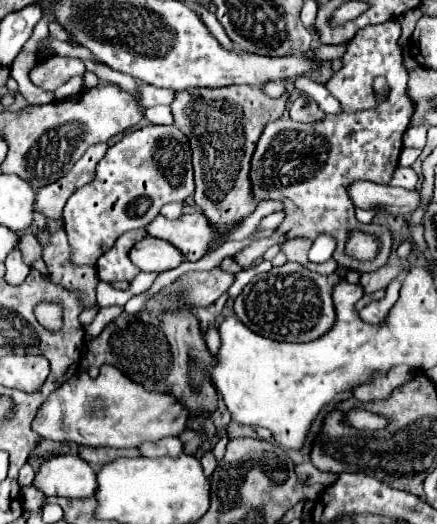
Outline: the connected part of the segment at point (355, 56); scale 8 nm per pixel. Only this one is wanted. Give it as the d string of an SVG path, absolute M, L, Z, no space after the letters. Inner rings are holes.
M387 20L385 24L361 28L355 34L355 38L347 44L347 50L341 56L343 66L335 70L333 76L325 82L325 88L335 98L339 98L343 106L341 116L327 114L321 122L313 124L301 124L279 118L279 122L275 120L265 126L257 142L257 148L251 156L249 180L253 184L253 198L257 202L277 200L283 204L285 220L279 228L275 228L275 232L269 238L259 238L233 256L241 268L249 268L257 260L261 260L265 250L275 244L285 244L287 240L295 238L307 238L315 242L321 234L329 234L337 240L333 260L347 270L367 274L387 264L395 242L393 232L387 226L361 224L355 218L355 208L349 200L347 188L349 184L353 184L353 180L389 184L397 168L399 154L403 148L401 138L407 130L409 116L413 112L411 100L405 94L407 72L401 64L401 52L397 46L399 36L401 24L397 20ZM377 76L383 76L389 84L389 96L385 100L377 100L377 94L373 92L373 80ZM353 228L381 236L383 246L373 262L359 262L343 252L347 234Z

